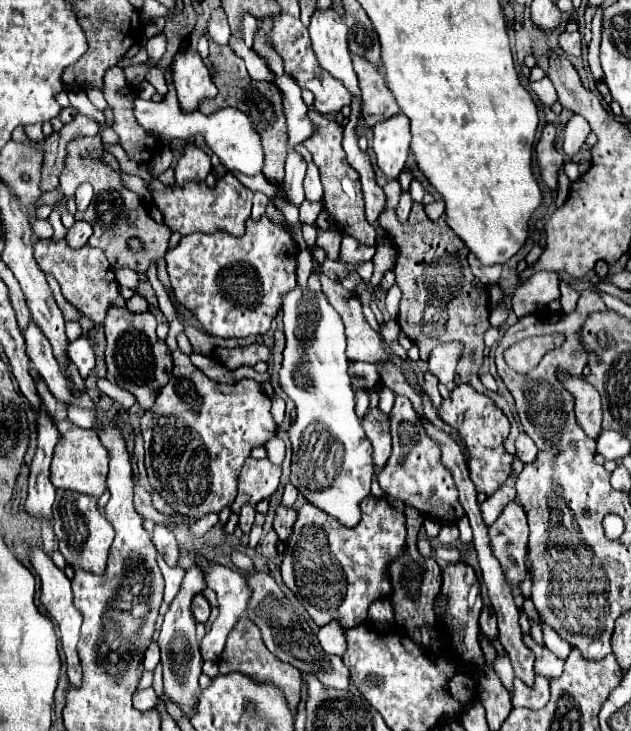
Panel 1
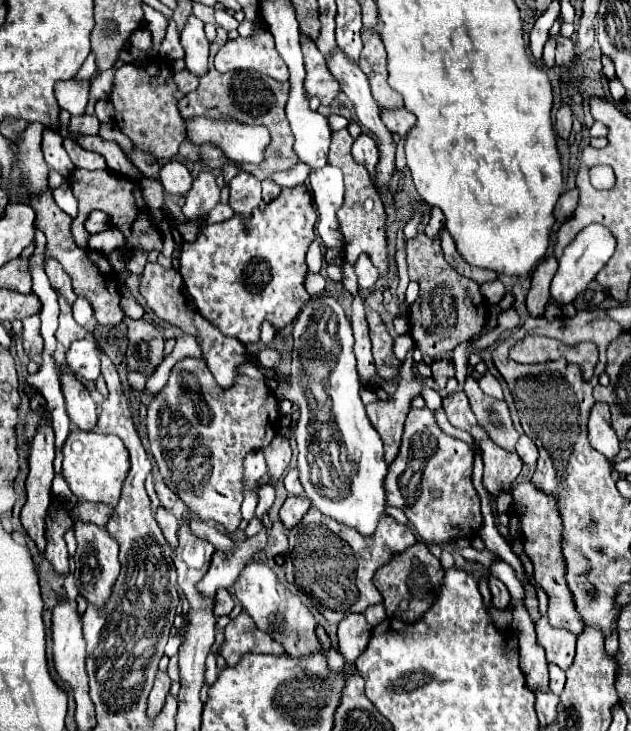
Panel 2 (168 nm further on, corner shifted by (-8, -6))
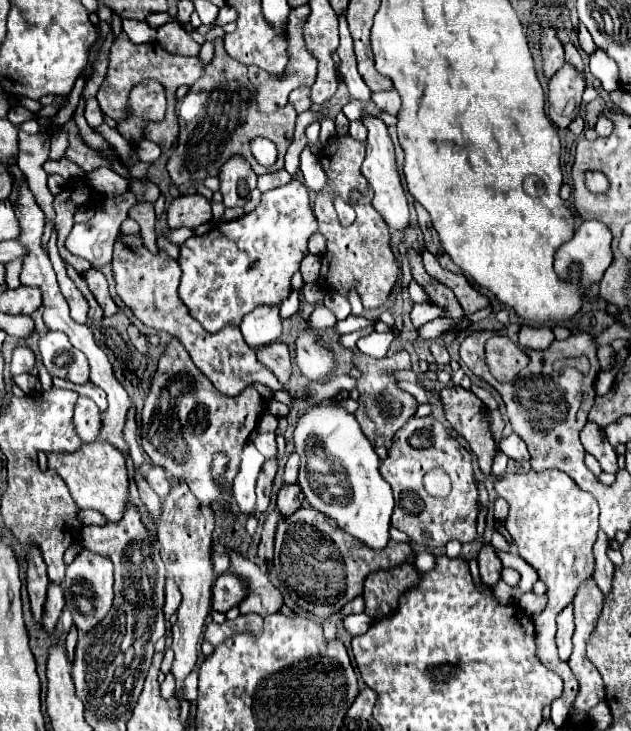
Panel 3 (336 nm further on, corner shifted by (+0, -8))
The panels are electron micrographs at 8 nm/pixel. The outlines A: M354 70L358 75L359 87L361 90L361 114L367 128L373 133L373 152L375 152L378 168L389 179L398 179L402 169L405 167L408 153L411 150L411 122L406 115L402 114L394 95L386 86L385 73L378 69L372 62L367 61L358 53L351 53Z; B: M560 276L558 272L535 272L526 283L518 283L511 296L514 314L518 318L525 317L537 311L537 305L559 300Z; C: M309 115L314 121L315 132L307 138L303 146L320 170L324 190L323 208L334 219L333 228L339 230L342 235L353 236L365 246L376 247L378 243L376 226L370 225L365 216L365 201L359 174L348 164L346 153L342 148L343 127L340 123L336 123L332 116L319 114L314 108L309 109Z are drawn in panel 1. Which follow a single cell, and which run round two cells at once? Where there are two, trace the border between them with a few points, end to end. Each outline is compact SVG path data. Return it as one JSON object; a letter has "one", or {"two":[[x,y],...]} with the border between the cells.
{"A":{"two":[[400,113],[395,113],[370,128]]},"B":"one","C":"one"}

